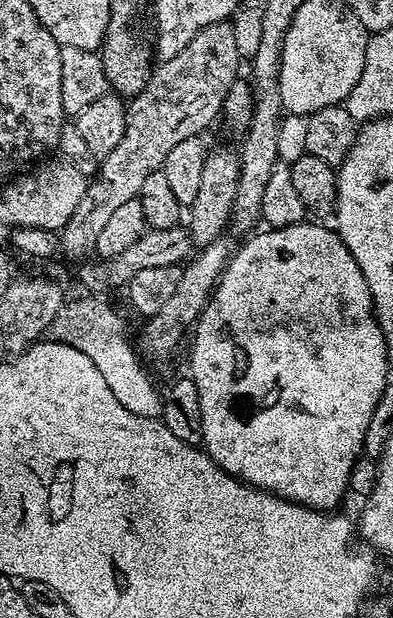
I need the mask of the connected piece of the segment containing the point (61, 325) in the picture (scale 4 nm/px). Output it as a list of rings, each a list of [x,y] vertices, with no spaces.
[[[85,297],[66,302],[55,313],[55,321],[51,321],[47,335],[52,342],[66,343],[91,357],[95,361],[95,369],[103,373],[107,385],[111,385],[111,393],[119,397],[119,405],[123,409],[131,409],[131,413],[139,413],[139,417],[160,419],[165,400],[162,392],[157,392],[153,379],[141,368],[142,360],[138,352],[129,344],[129,335],[125,332],[125,323],[121,315],[101,297]]]

